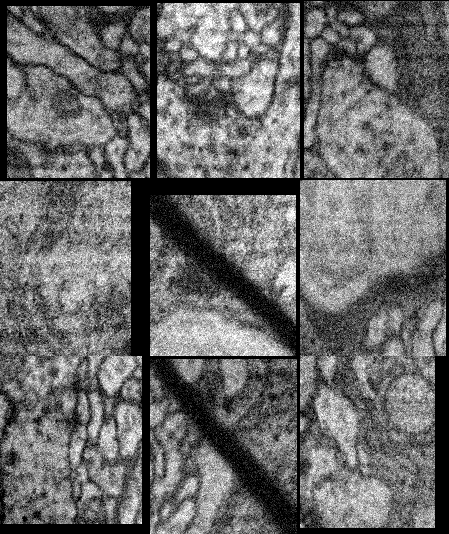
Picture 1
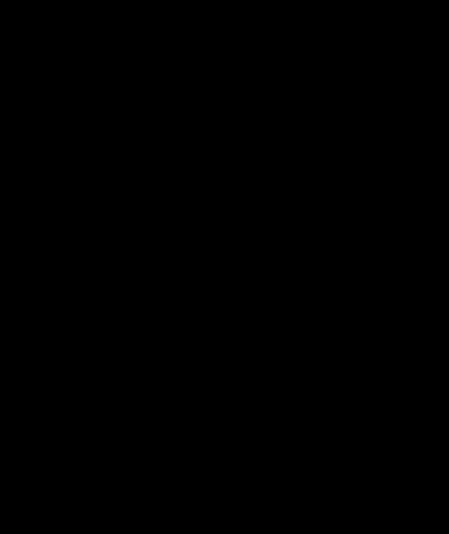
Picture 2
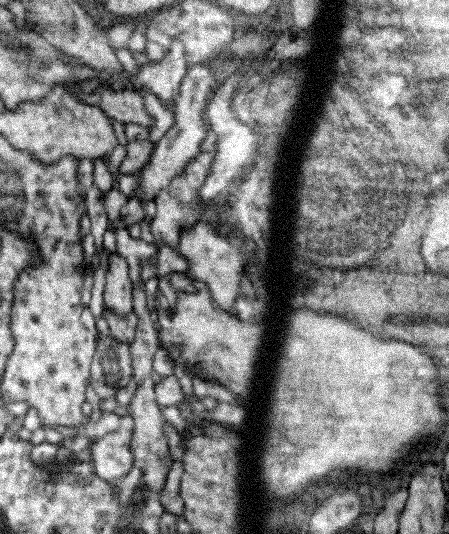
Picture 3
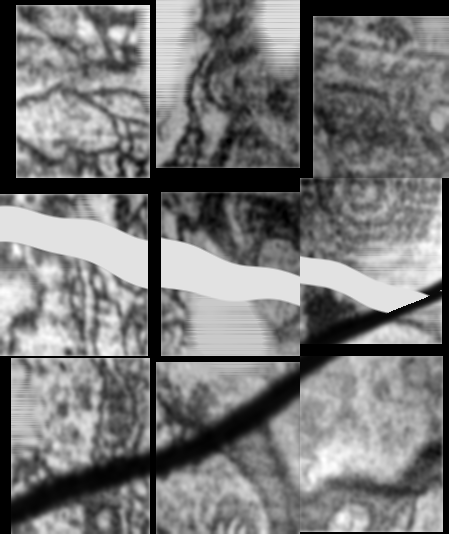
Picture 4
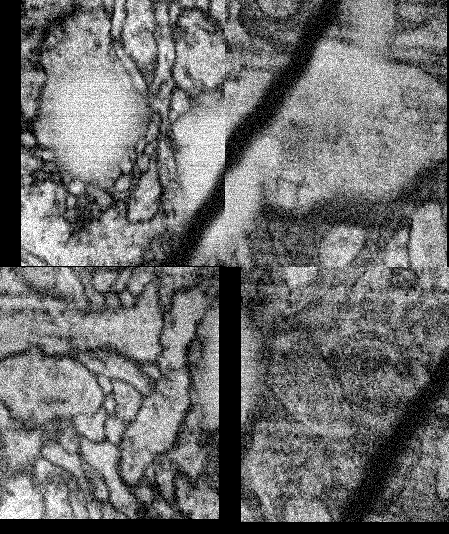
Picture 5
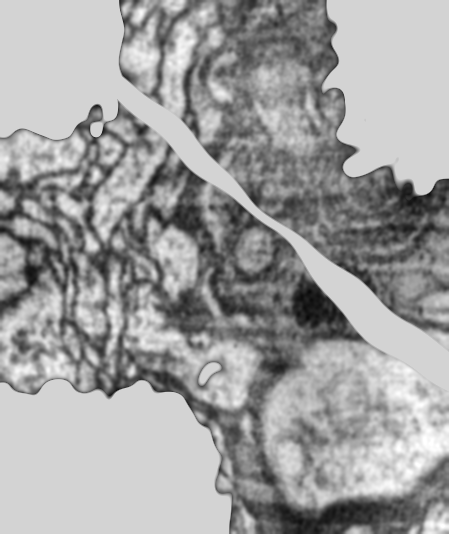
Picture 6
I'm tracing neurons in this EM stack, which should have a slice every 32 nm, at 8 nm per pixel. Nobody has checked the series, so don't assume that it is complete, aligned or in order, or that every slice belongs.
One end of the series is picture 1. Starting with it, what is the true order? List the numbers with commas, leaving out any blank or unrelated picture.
1, 3, 4, 5, 6

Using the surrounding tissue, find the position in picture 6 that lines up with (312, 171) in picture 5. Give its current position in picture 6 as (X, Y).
(330, 474)

